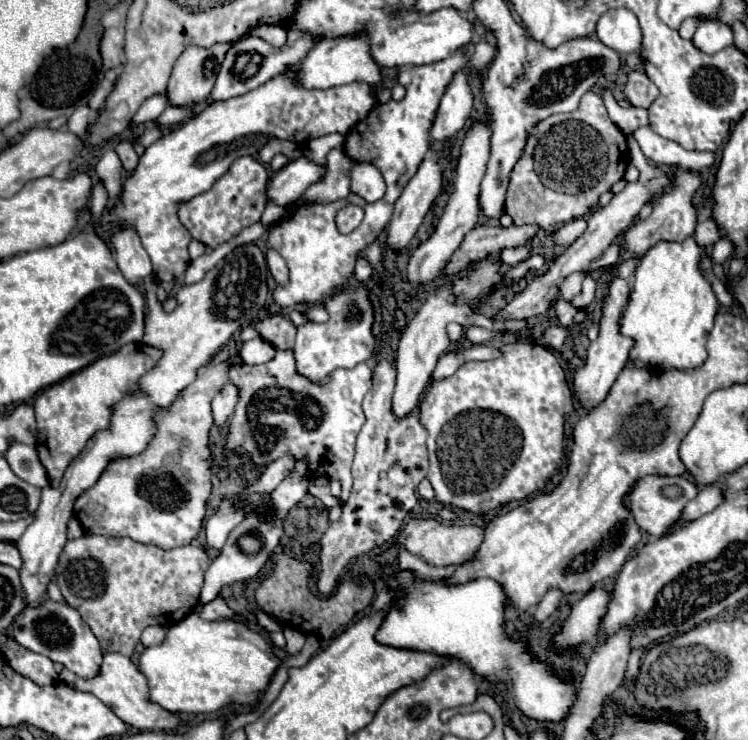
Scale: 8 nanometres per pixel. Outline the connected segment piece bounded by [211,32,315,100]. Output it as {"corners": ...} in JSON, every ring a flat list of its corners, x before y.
{"corners":[[289,32,289,42,283,48,271,48,271,44,267,44,261,38,247,38,237,42,225,56,215,88,211,92,211,100,227,100,233,96,241,96,261,84,265,84,267,80,279,76,281,72,285,72,289,66,295,66,311,48,315,46,315,40,309,38,303,32]]}

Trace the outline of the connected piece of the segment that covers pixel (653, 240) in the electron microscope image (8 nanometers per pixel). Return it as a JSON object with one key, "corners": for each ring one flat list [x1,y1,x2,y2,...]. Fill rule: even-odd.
{"corners":[[677,172,673,176,671,190,667,190,663,196,659,196,655,200,655,206,653,206,651,216,647,220,643,220,643,222,637,220,631,228,627,228,623,234,619,234,613,240,613,244,621,246,621,248,627,248,627,252,631,256,641,258,649,248,653,248,661,240,683,242,695,230,695,208,693,208,691,200,693,200,693,194,695,194,695,190,699,186,701,186,701,180,699,180,697,174,693,174,693,172],[689,218,691,218,691,226,689,226]]}

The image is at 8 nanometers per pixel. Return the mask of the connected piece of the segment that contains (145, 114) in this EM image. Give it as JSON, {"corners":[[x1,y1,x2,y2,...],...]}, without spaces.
{"corners":[[161,92,161,94,155,94,151,98,147,98,141,108,137,110,137,114,133,116,133,124,143,124,143,122,153,122,161,116,161,112,169,106,169,100,167,100,167,92]]}

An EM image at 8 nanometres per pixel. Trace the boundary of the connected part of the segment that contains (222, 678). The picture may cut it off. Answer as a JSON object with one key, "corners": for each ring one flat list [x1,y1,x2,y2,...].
{"corners":[[195,612,179,620,179,624,169,626,167,636,157,646,147,646,139,656,139,672,147,678,149,700,159,704,169,712,187,712,187,714,207,714,217,712,219,708,237,702,237,704,253,704,257,694,269,684,275,668,279,666,277,656,271,652,269,644,243,622,221,620,221,622,205,622]]}

